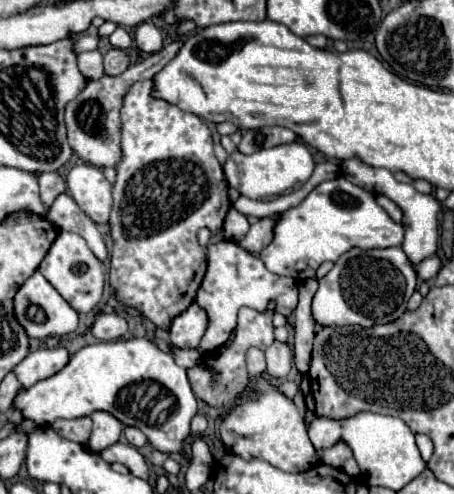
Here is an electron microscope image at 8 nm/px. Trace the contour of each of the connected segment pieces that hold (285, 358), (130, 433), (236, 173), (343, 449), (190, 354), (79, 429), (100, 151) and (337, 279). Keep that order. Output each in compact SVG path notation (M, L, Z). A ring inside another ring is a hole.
M274 341L264 353L266 353L266 365L268 365L266 371L270 377L286 377L290 373L294 355L286 343Z
M124 427L124 435L126 435L128 443L134 445L134 447L146 445L146 437L144 437L144 433L138 427Z
M300 141L286 143L280 147L270 147L264 151L256 151L252 155L242 155L240 151L234 151L228 155L228 161L224 165L226 181L236 187L242 195L258 201L266 201L270 197L276 197L284 193L290 187L296 187L300 183L306 183L314 171L314 161L308 151L308 147Z
M344 441L332 445L330 449L318 451L318 459L320 459L322 463L332 465L332 467L342 467L342 463L344 463L348 457L352 457L352 451L348 449L348 445L346 445Z
M172 347L172 355L176 359L176 365L184 365L184 367L194 367L202 359L202 353L198 349Z
M78 417L78 419L58 419L50 425L58 435L64 439L76 441L80 445L86 445L92 431L92 419L90 417Z
M174 41L170 45L166 45L162 51L152 53L148 57L142 59L142 63L134 63L130 65L124 73L110 77L110 75L102 75L96 81L90 81L86 85L86 89L66 105L66 129L68 129L68 143L72 147L72 151L90 165L96 167L116 167L122 159L120 155L120 107L124 101L124 95L128 91L128 87L136 81L144 81L144 79L152 79L180 49L180 41Z
M354 247L320 279L320 287L312 299L312 317L320 327L372 327L378 323L390 323L404 315L406 301L414 293L412 285L416 285L416 271L402 247L370 251Z

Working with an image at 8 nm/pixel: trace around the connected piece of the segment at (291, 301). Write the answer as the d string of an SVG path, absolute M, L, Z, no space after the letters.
M220 241L220 243L208 245L208 269L196 291L194 301L208 313L208 329L198 349L210 353L228 341L230 333L236 327L236 313L240 307L266 311L268 303L274 301L276 303L274 311L282 315L290 315L298 303L298 285L296 285L296 279L292 277L270 273L256 253L244 251L234 241Z

